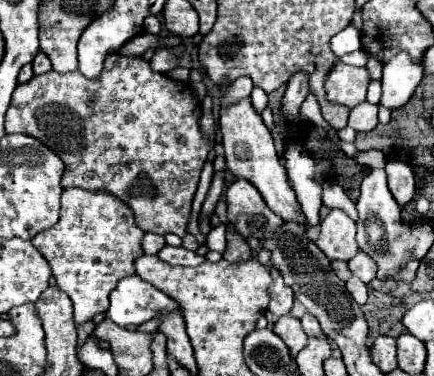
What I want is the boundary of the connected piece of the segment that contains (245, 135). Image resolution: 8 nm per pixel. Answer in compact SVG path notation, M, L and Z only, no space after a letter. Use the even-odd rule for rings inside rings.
M244 98L240 102L232 102L220 110L220 132L222 132L222 144L226 152L226 168L236 176L236 178L246 178L250 180L260 194L264 196L266 204L284 220L294 220L298 224L306 224L306 218L300 210L298 198L288 182L286 168L282 166L274 140L270 130L266 128L262 116L254 110L252 100Z

